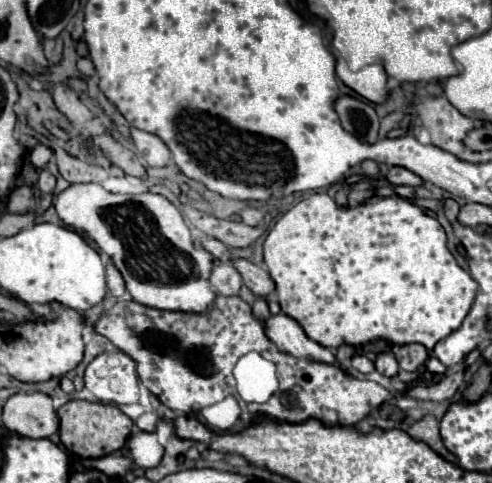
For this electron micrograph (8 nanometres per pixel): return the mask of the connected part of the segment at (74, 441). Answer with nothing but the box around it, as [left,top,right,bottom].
[58,400,134,458]

